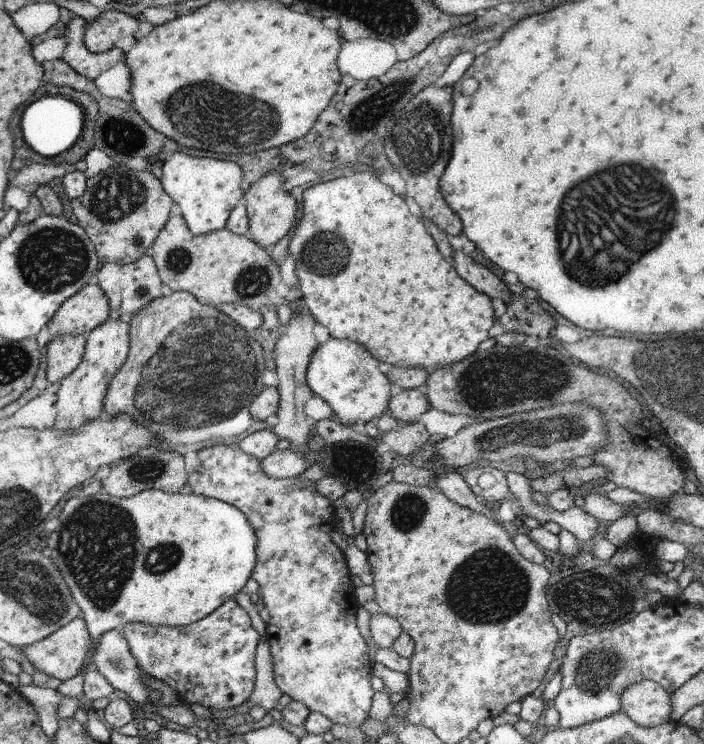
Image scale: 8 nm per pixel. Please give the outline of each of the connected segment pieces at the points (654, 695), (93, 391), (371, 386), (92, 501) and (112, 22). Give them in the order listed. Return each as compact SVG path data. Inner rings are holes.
M643 680L627 686L621 694L621 712L625 712L637 726L657 728L671 722L671 696L657 682Z
M105 320L101 326L91 330L85 336L85 352L77 368L65 376L59 382L57 390L57 416L55 416L55 426L57 428L75 428L83 420L93 420L105 416L105 396L107 388L111 384L111 378L117 374L117 370L123 366L127 360L129 352L129 324L119 322L119 320Z
M329 338L323 344L317 344L315 352L309 358L305 382L311 388L313 396L323 398L331 408L333 416L341 420L343 426L355 426L365 422L375 422L375 418L387 408L391 394L385 374L377 370L377 360L367 352L363 344L351 340L337 340Z
M101 490L95 496L73 496L63 504L63 508L57 516L57 526L53 528L53 532L47 538L47 552L49 552L51 560L55 562L55 566L59 568L67 588L71 590L71 596L73 596L75 604L79 606L79 612L81 612L81 618L85 620L89 636L97 642L101 634L115 630L115 626L121 624L121 622L179 628L179 626L189 626L189 624L209 616L221 604L235 598L241 592L241 588L245 586L245 582L251 578L251 572L257 564L257 536L255 536L255 528L249 524L247 516L239 508L235 508L227 502L215 500L215 498L197 496L197 494L187 492L187 490L179 492L179 494L167 494L167 492L161 492L161 490L145 490L137 496L119 500L119 498L113 498L113 496L109 496L107 492Z
M101 12L93 22L85 22L83 46L93 54L103 54L113 48L115 40L133 36L137 38L137 18L131 18L123 12Z

